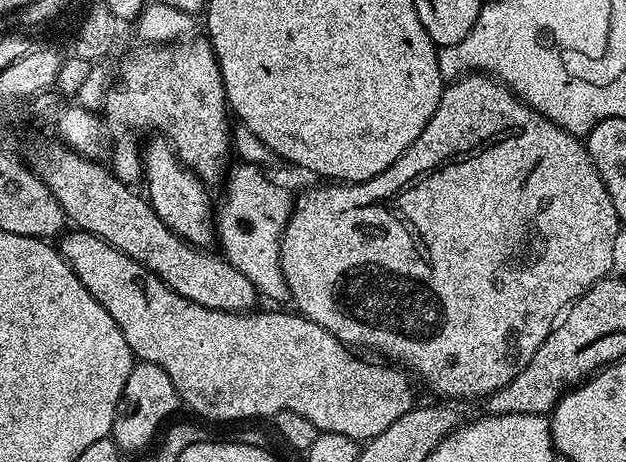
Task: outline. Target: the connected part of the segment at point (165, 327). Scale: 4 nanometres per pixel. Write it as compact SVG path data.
M68 230L58 240L57 246L59 252L63 255L63 260L71 266L73 273L77 273L77 281L81 281L81 285L85 285L85 289L89 289L89 293L93 293L93 297L97 297L97 301L101 305L105 305L105 313L109 313L109 317L113 317L113 321L117 321L117 325L121 329L121 337L125 337L132 356L136 360L152 363L161 369L165 369L165 373L169 373L169 381L173 381L173 385L177 389L180 400L186 406L188 403L197 414L211 419L210 421L255 421L251 419L259 419L262 415L273 417L281 409L290 409L292 413L301 413L301 417L313 421L313 425L317 425L320 433L325 431L341 433L341 437L349 437L356 441L366 441L377 437L377 433L385 433L385 429L389 429L389 425L393 425L393 421L397 421L397 417L409 413L412 407L416 406L415 391L411 388L412 376L406 370L400 369L395 365L388 365L383 361L366 363L365 360L358 359L355 356L358 354L348 344L342 343L333 333L329 333L321 325L309 321L301 314L292 313L290 310L288 310L289 312L256 310L254 313L240 313L237 311L205 309L201 305L181 297L173 289L169 289L169 285L165 285L165 281L161 281L161 277L157 277L152 271L145 269L141 263L133 261L133 257L113 249L113 245L101 241L101 237L97 237L88 231Z

